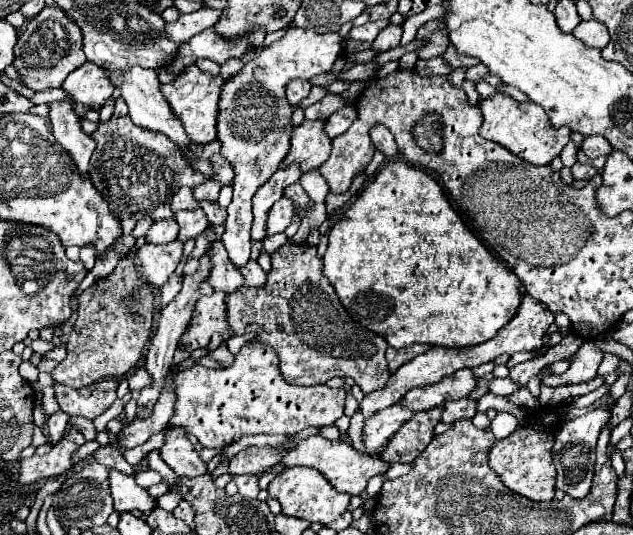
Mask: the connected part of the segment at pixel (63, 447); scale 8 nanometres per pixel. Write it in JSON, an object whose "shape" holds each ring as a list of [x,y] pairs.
{"shape":[[[73,425],[65,433],[65,437],[47,455],[43,455],[43,457],[33,455],[31,459],[21,461],[19,481],[21,483],[33,483],[33,481],[41,481],[41,479],[55,477],[55,475],[69,471],[71,469],[71,457],[83,443],[85,443],[83,433]]]}

